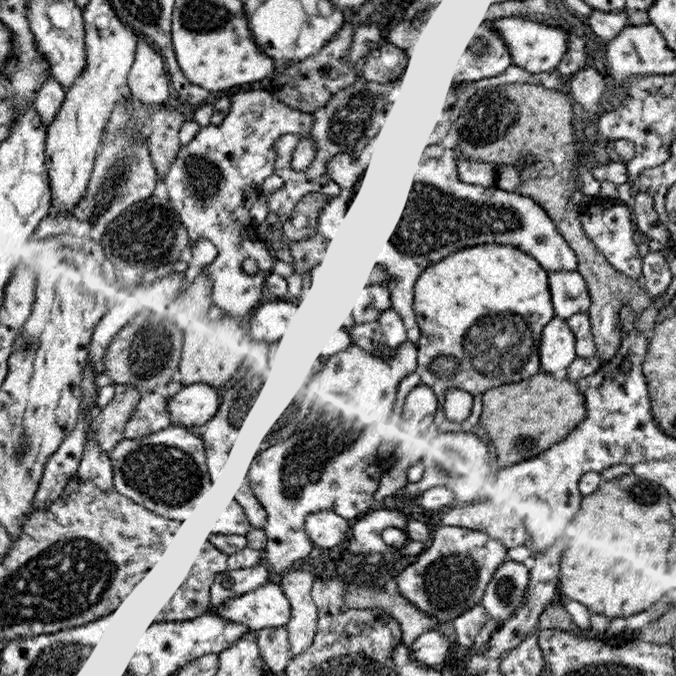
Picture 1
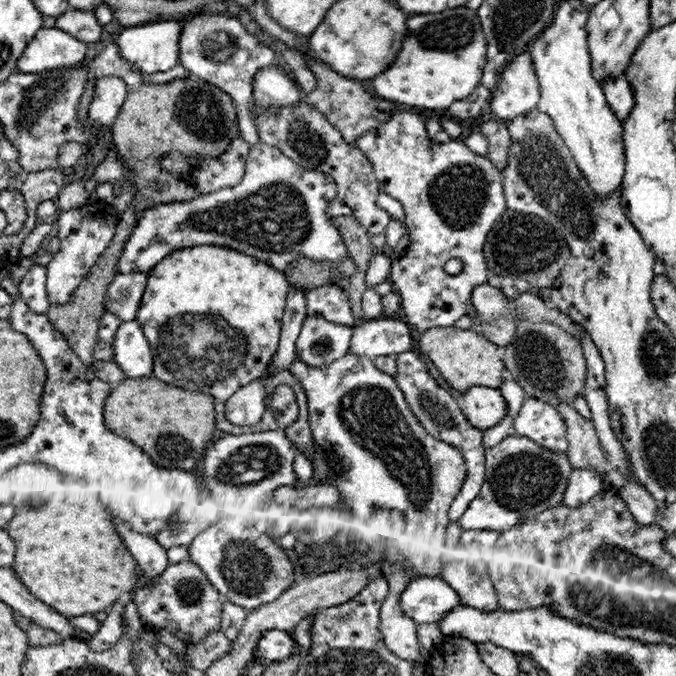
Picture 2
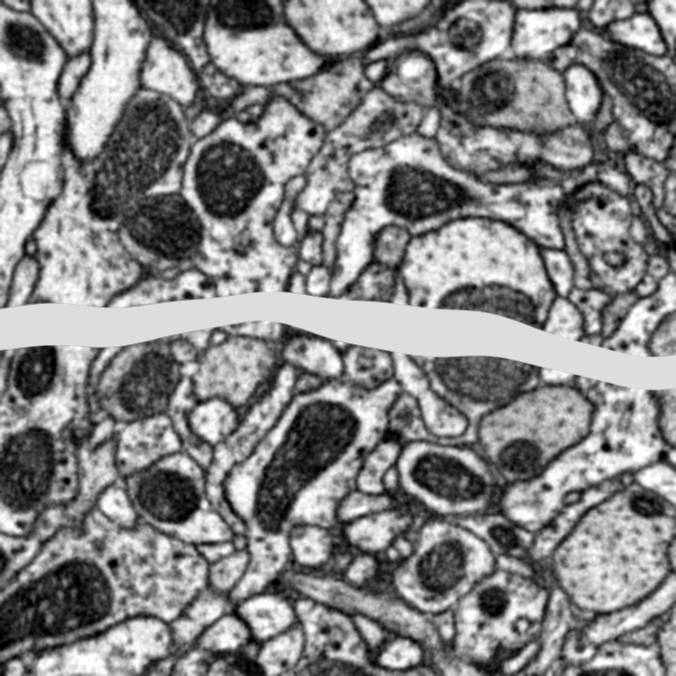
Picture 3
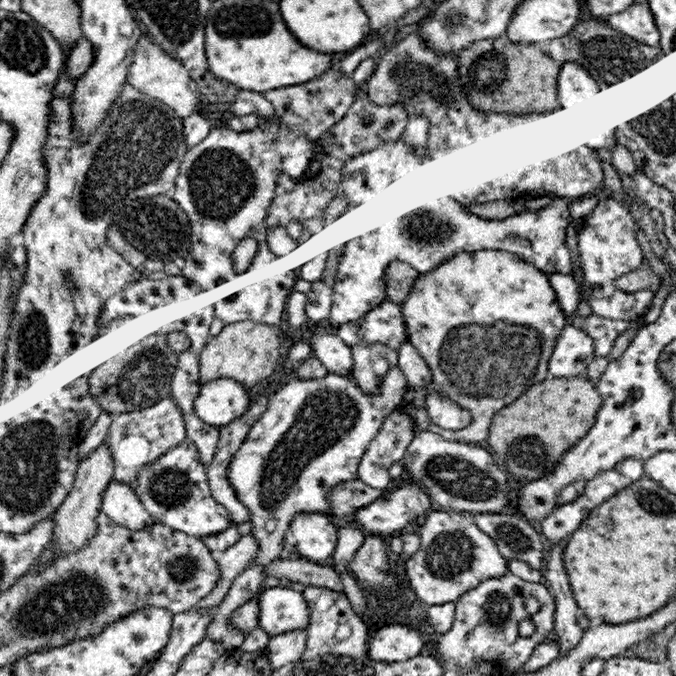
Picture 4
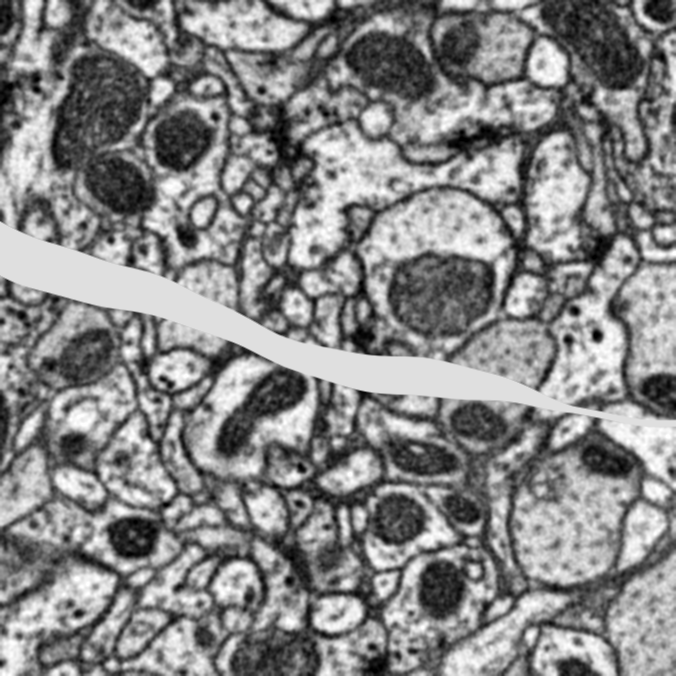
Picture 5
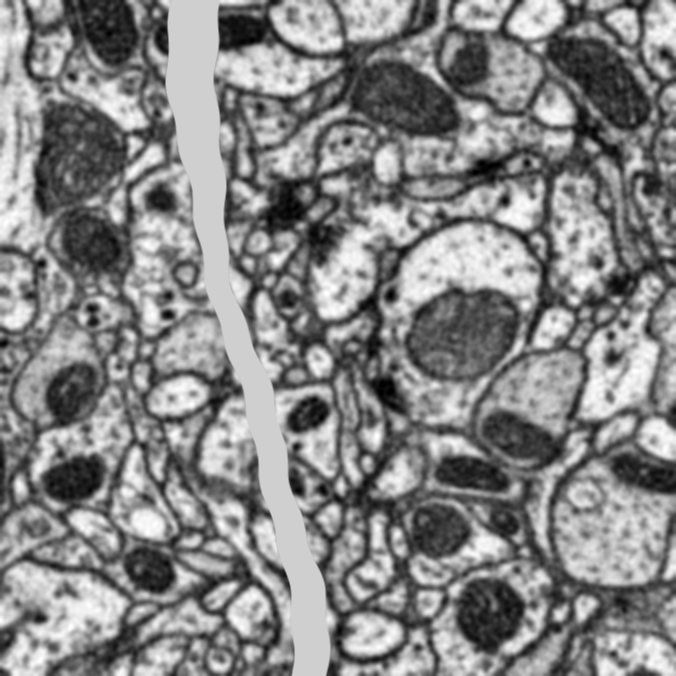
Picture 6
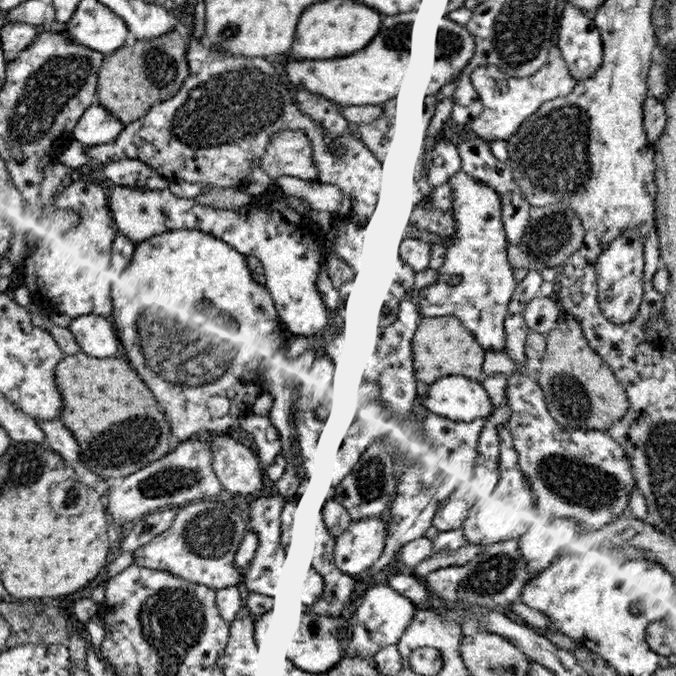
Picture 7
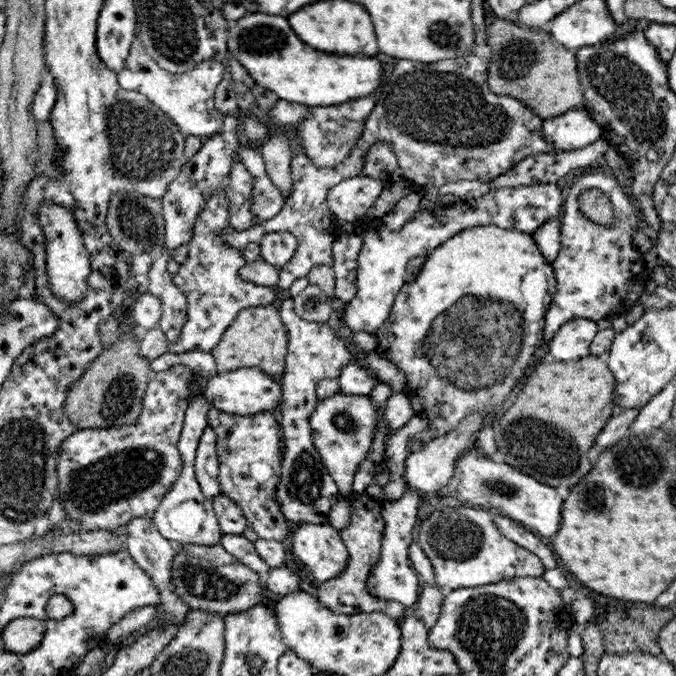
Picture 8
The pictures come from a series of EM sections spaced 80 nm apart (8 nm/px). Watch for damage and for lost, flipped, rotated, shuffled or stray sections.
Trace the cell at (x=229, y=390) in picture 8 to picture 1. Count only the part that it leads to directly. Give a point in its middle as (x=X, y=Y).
(x=195, y=405)

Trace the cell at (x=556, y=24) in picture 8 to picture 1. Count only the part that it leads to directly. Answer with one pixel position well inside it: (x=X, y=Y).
(x=539, y=48)

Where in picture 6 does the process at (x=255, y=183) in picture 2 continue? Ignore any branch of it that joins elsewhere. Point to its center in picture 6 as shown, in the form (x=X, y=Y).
(x=373, y=219)

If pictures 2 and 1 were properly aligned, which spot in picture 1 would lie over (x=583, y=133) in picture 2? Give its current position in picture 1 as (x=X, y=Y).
(x=86, y=124)

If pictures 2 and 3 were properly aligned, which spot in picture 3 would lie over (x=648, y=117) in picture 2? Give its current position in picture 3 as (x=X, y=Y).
(x=38, y=105)

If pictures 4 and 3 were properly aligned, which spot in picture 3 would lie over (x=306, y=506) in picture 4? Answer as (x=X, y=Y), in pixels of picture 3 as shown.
(x=304, y=521)

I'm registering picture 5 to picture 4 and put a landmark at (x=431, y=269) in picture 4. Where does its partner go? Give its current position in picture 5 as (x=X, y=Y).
(x=383, y=209)

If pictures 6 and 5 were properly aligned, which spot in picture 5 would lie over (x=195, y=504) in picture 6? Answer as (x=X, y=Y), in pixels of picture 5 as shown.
(x=191, y=472)

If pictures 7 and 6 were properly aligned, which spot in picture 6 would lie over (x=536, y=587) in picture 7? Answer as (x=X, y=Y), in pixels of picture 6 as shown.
(x=117, y=589)

